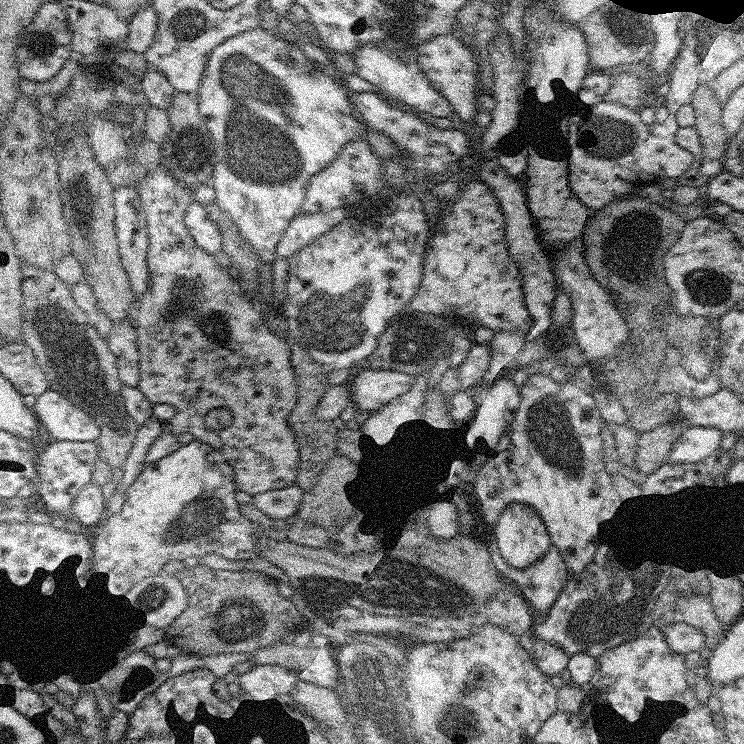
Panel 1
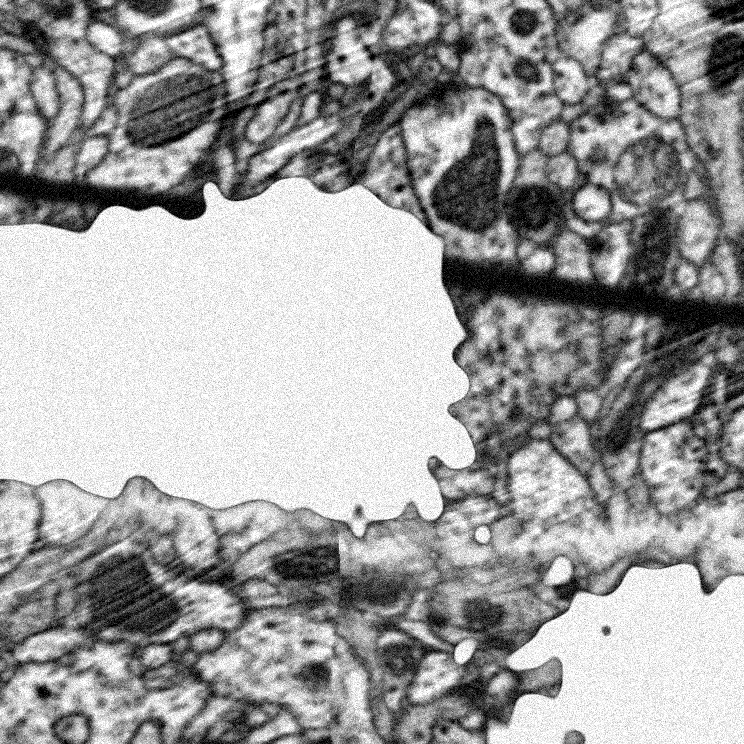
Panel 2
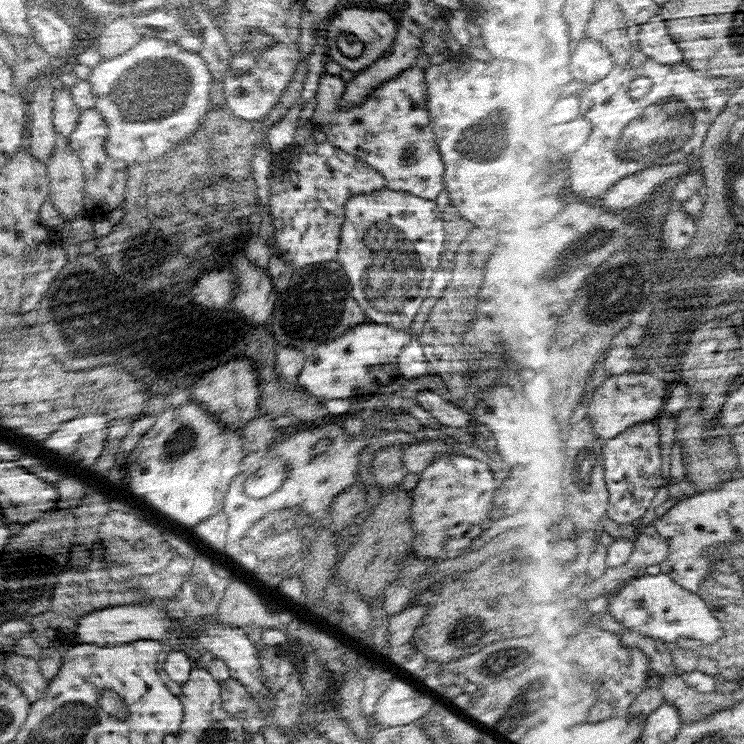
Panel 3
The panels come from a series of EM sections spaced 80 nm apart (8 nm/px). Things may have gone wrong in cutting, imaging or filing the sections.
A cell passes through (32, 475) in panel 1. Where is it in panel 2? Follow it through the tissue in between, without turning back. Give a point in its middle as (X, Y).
(743, 438)

